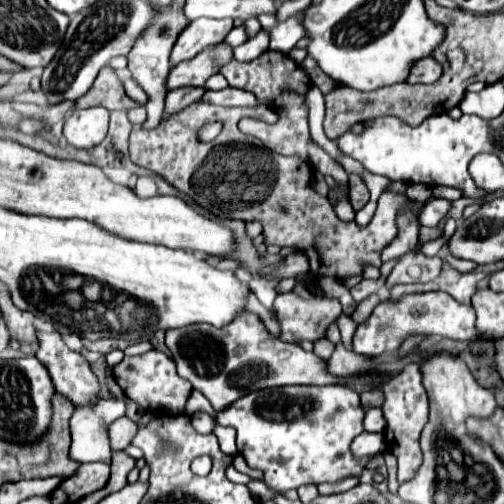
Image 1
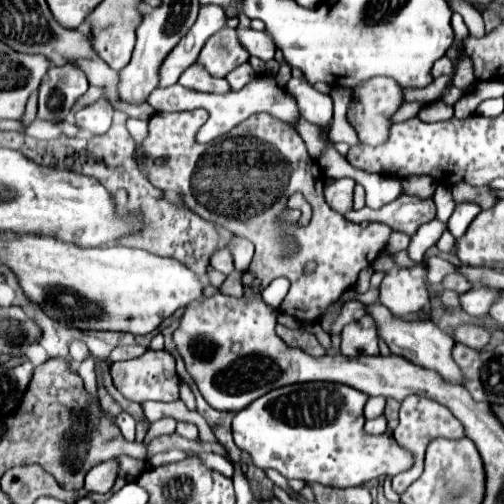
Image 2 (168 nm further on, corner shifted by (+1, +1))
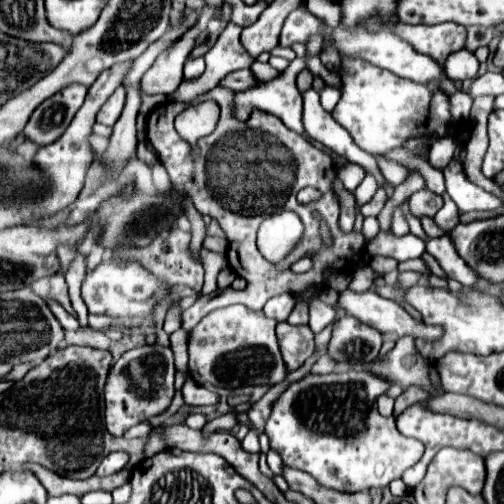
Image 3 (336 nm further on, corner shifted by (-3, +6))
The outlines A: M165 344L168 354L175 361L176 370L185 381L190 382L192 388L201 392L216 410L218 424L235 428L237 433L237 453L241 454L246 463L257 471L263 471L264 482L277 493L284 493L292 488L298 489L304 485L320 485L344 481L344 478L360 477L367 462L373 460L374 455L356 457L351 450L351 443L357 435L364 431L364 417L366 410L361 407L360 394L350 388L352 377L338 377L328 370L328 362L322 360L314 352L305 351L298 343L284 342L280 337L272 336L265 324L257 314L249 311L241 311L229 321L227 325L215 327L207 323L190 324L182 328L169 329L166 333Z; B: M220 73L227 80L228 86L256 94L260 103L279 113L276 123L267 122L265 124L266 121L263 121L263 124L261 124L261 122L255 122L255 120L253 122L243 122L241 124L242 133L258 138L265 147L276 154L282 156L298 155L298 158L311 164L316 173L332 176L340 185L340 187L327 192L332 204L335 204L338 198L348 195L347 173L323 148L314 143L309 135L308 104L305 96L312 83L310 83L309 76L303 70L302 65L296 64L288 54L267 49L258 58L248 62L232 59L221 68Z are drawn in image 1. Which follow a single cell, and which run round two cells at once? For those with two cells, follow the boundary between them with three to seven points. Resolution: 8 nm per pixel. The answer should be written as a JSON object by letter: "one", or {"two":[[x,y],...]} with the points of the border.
{"A":{"two":[[348,386],[276,386],[252,391],[216,412]]},"B":"one"}

